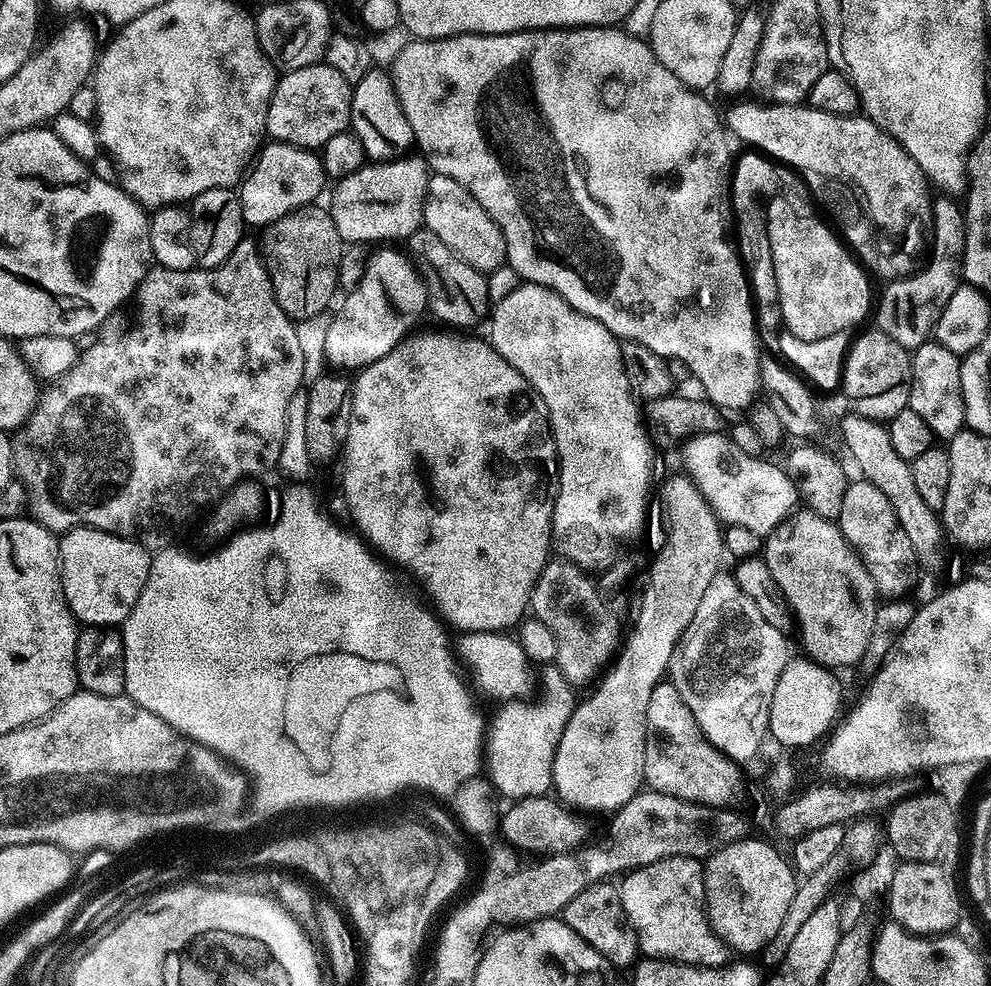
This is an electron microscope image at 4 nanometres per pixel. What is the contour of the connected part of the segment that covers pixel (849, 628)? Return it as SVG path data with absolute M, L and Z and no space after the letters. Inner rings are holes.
M807 510L793 511L792 515L788 519L783 520L769 536L763 537L762 559L764 559L766 566L770 570L772 581L776 583L777 593L787 602L788 611L794 617L795 623L796 620L800 623L800 644L804 647L803 655L807 659L812 660L813 663L820 664L821 667L831 670L841 670L840 668L848 668L851 664L861 663L864 660L866 650L870 646L870 638L874 634L874 618L876 617L876 609L878 607L878 593L874 578L870 578L866 566L860 561L860 556L852 549L850 542L846 542L839 523L822 518L817 512Z

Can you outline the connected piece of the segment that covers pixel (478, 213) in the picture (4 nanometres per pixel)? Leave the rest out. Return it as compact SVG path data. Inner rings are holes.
M429 175L423 227L438 234L438 238L442 238L442 242L446 242L446 246L450 246L450 250L462 258L462 262L474 266L482 273L498 270L498 266L502 266L508 259L506 238L502 238L502 230L494 218L490 218L490 214L478 206L476 199L465 188L458 186L458 182L454 182L454 178Z

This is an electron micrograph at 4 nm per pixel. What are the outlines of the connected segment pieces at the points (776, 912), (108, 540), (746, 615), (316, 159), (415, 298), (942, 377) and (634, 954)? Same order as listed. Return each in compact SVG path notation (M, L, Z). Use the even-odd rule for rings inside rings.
M749 838L718 849L704 864L704 902L712 928L736 952L763 953L766 942L778 934L790 898L798 887L791 863L772 844Z
M73 528L61 535L60 585L68 609L81 625L115 629L134 610L142 586L150 574L152 556L137 540L99 532L97 528Z
M717 572L710 586L706 586L706 594L702 594L694 618L690 618L690 626L678 638L672 651L670 679L678 694L682 694L682 702L690 706L705 739L729 760L749 762L756 759L762 742L770 736L770 702L774 686L778 686L778 678L782 678L782 670L790 659L789 637L762 618L754 600L742 594L735 577L729 573L727 576L726 572Z
M265 143L256 153L254 163L247 169L246 175L238 188L245 225L261 224L261 226L267 226L291 212L297 212L299 208L309 207L313 202L319 201L316 199L319 198L324 183L326 183L324 161L315 151L307 148L296 148L292 144Z
M380 246L376 253L367 257L362 274L362 282L347 293L344 309L332 316L326 337L325 354L329 365L337 364L337 369L359 369L366 364L374 363L378 358L390 354L401 343L400 339L416 324L416 319L428 308L428 286L421 269L414 263L407 251L399 252L396 246Z
M929 342L918 346L912 353L912 385L908 407L919 414L926 426L930 426L933 437L941 441L953 440L959 432L965 431L964 399L962 398L962 378L960 377L961 357L956 356L946 346Z
M601 882L586 886L580 894L570 899L563 910L562 919L570 930L574 930L574 934L601 952L613 968L624 970L624 967L627 969L635 965L640 952L638 938L634 934L634 926L630 926L630 918L626 918L626 910L622 910L620 890L615 883Z

